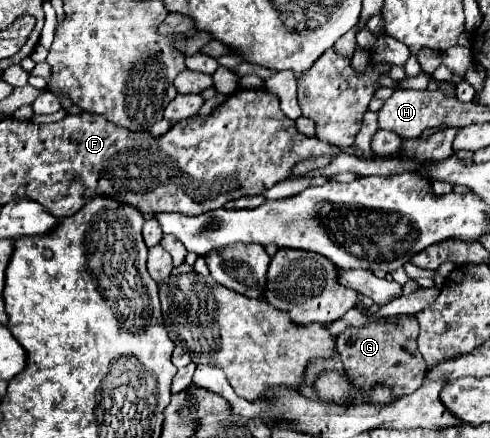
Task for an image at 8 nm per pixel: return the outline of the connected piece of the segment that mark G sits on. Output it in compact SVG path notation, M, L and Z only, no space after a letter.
M401 315L399 325L369 323L365 327L351 327L337 335L337 351L345 365L347 375L357 389L373 389L373 385L393 385L397 399L421 387L427 367L417 349L419 325L413 315Z

